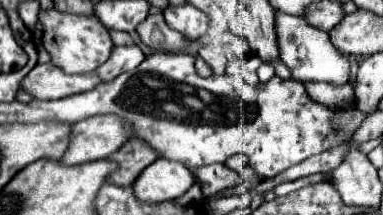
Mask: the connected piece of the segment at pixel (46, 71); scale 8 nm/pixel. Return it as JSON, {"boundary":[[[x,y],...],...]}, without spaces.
{"boundary":[[[52,63],[36,65],[22,81],[22,89],[36,99],[62,99],[76,93],[94,89],[100,83],[96,71],[92,73],[66,73]]]}

